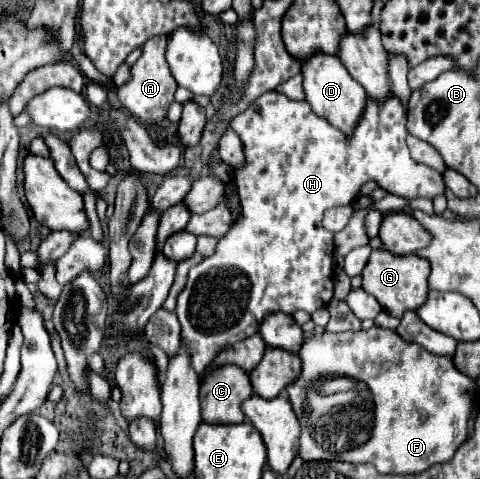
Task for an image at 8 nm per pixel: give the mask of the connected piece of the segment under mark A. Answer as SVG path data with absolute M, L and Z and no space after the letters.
M154 36L142 46L142 56L136 60L136 64L130 68L130 80L118 88L118 100L122 106L126 106L132 114L156 124L166 116L166 110L170 102L174 100L174 92L178 88L176 80L170 74L170 68L164 58L166 50L166 38L164 36Z

